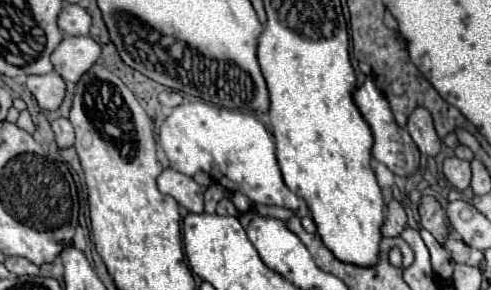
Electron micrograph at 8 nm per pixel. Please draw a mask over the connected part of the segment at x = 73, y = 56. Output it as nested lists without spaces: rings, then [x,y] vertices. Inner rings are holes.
[[[63,37],[57,49],[51,53],[55,71],[71,83],[77,83],[85,71],[99,59],[101,47],[91,37]]]

